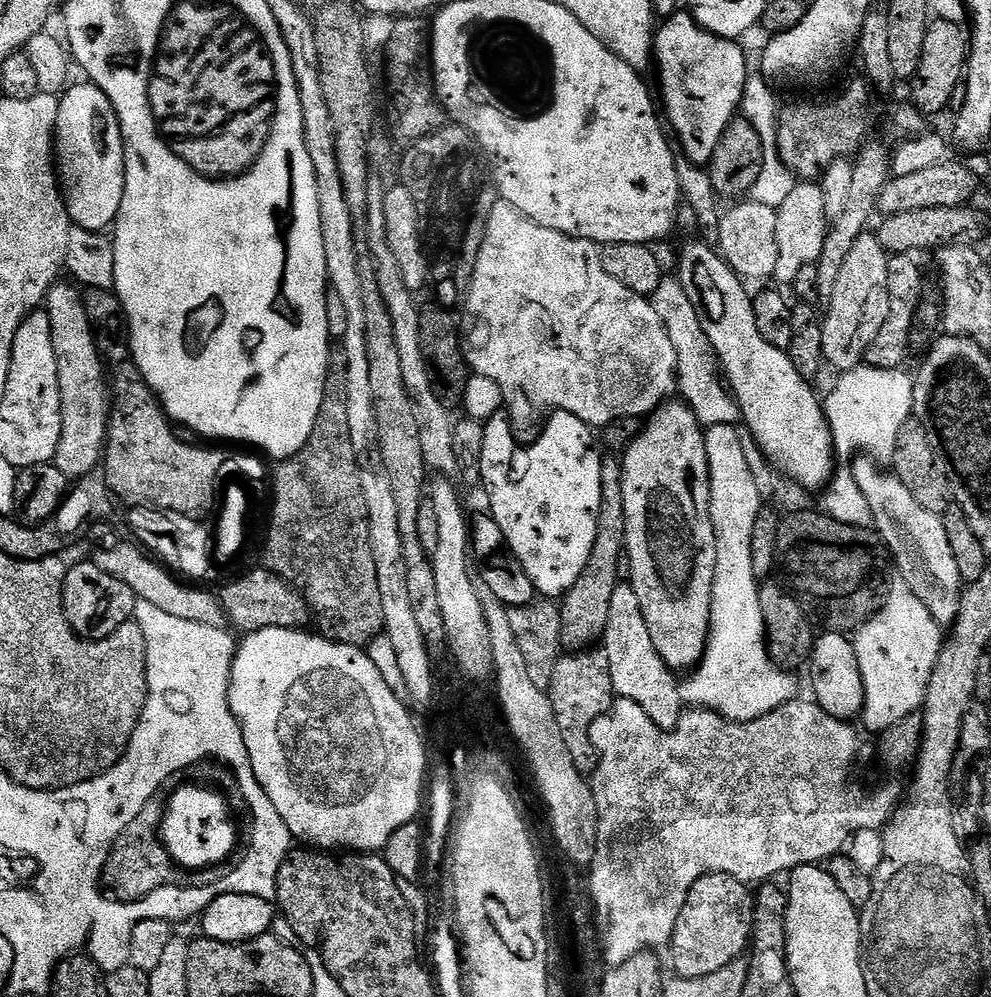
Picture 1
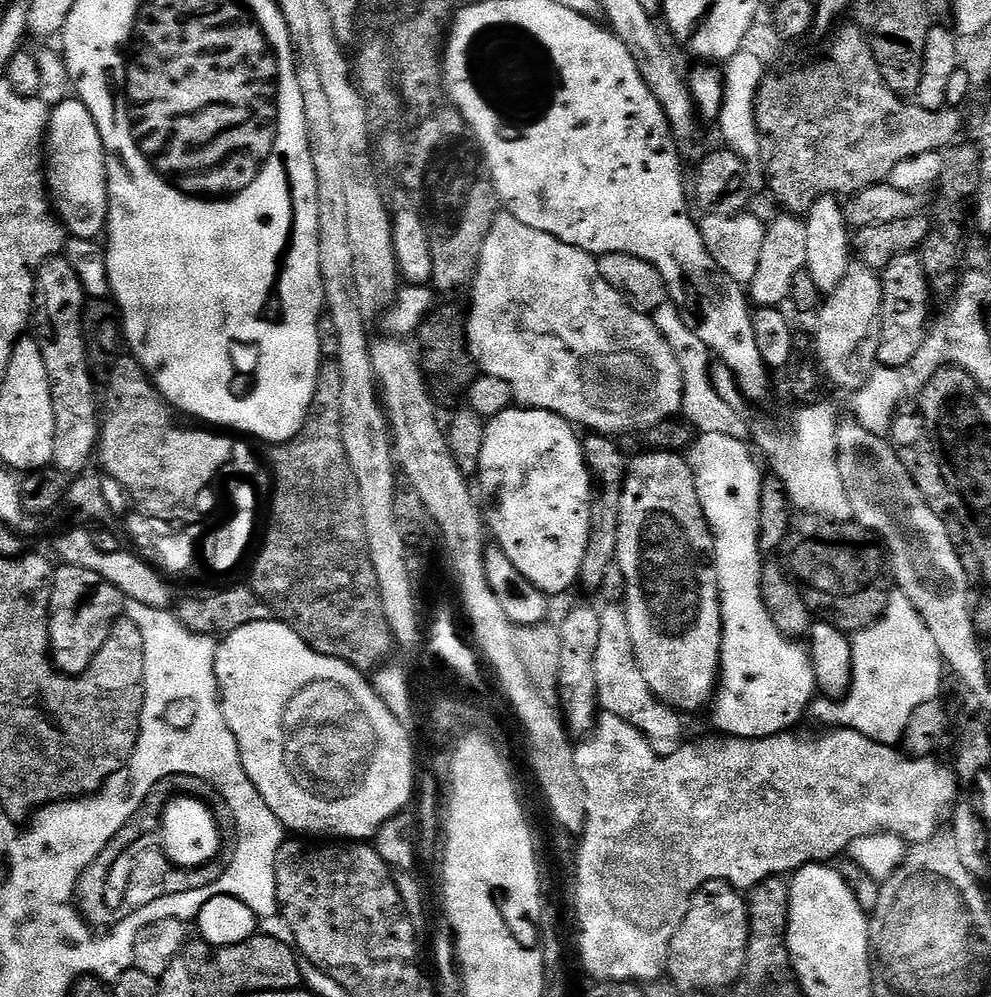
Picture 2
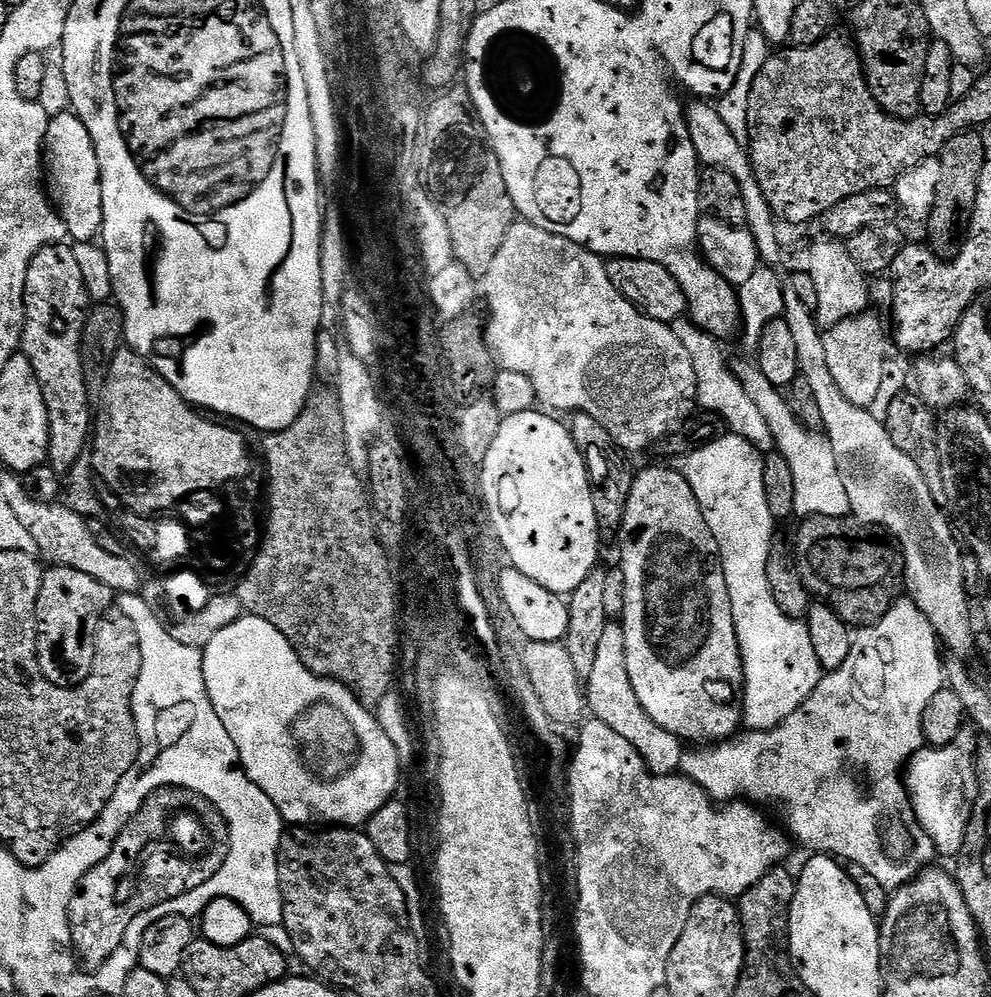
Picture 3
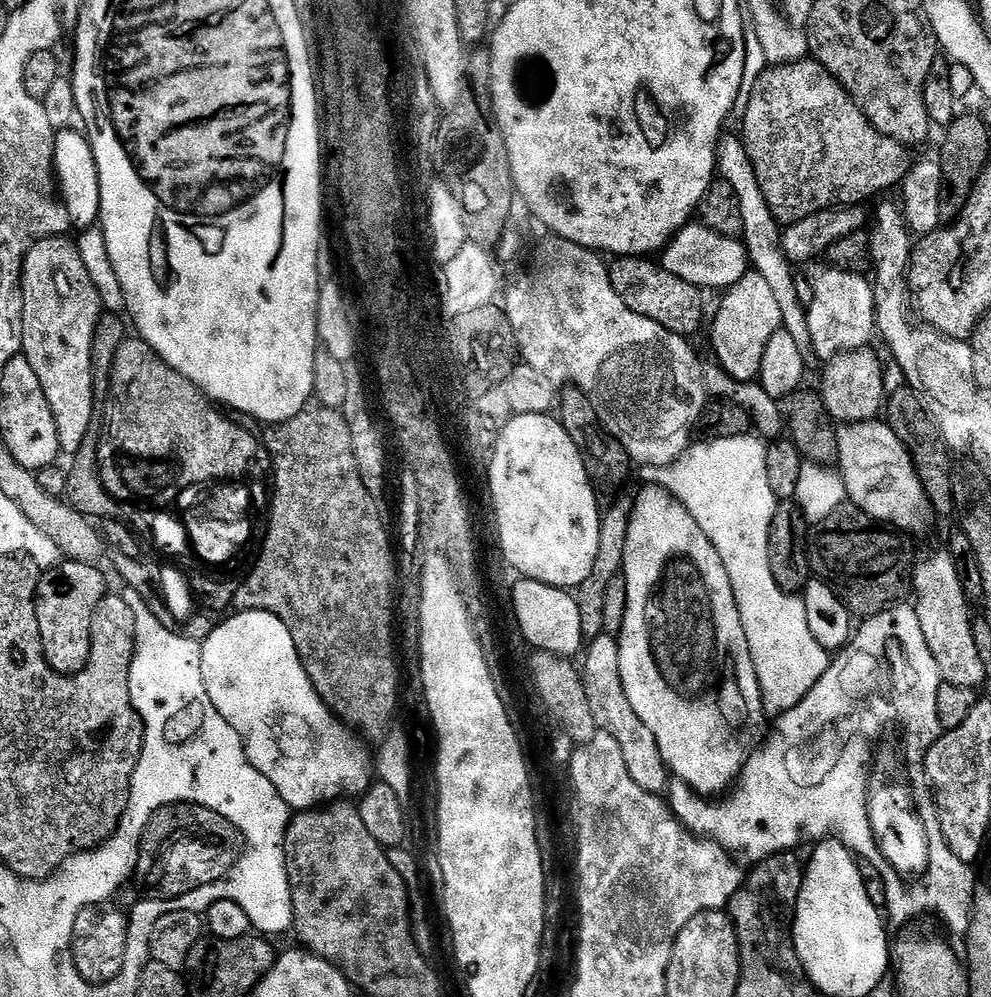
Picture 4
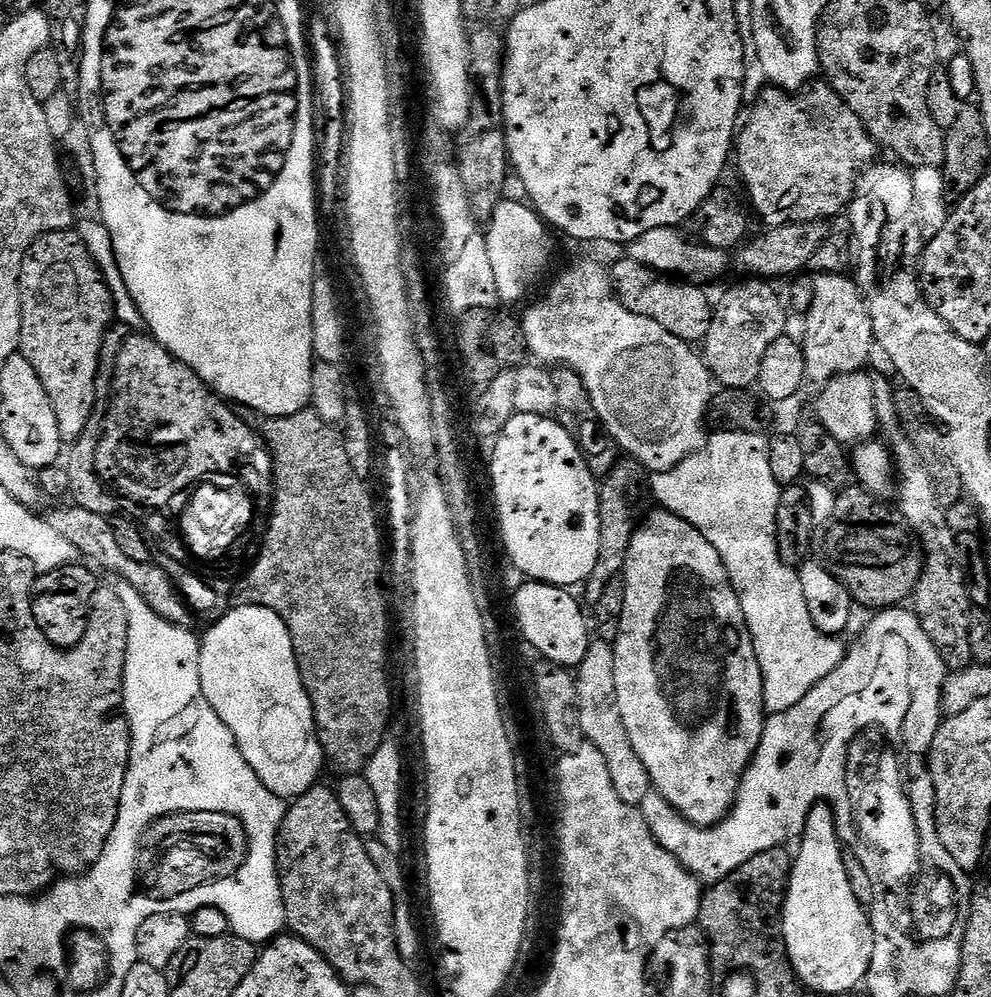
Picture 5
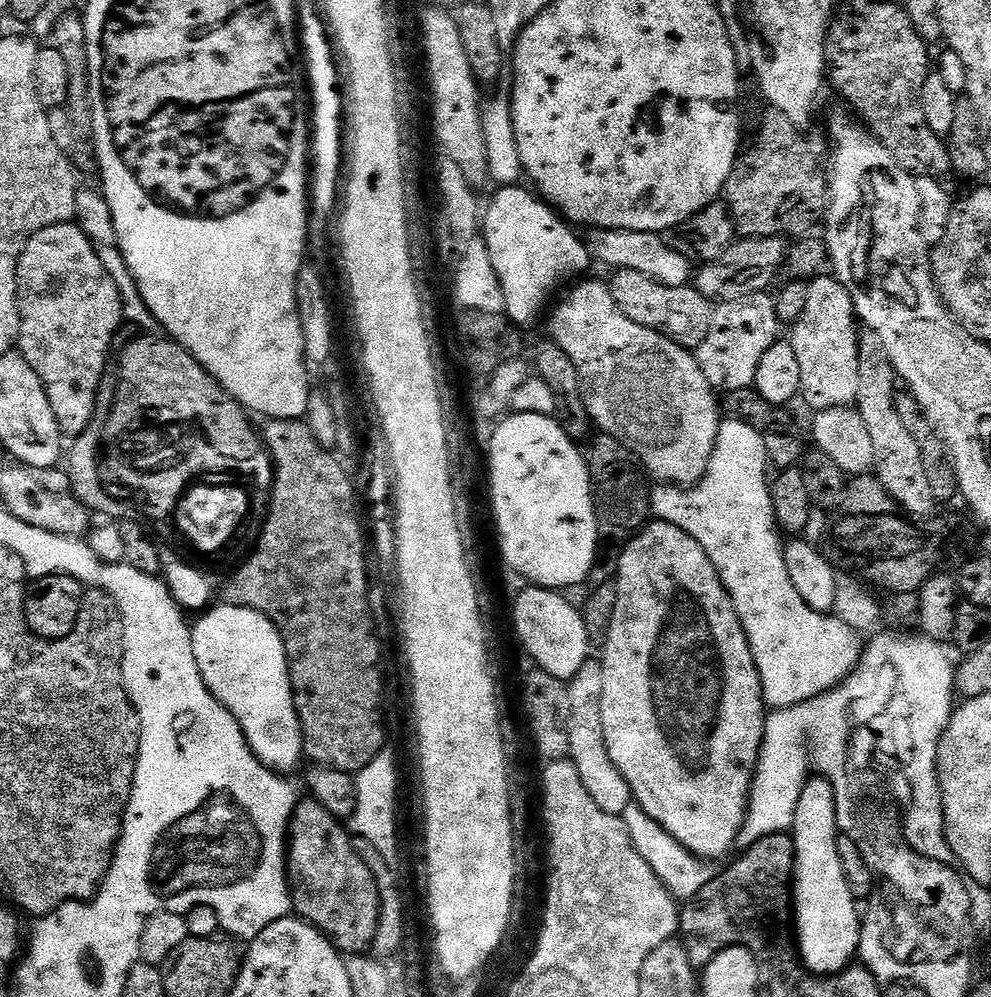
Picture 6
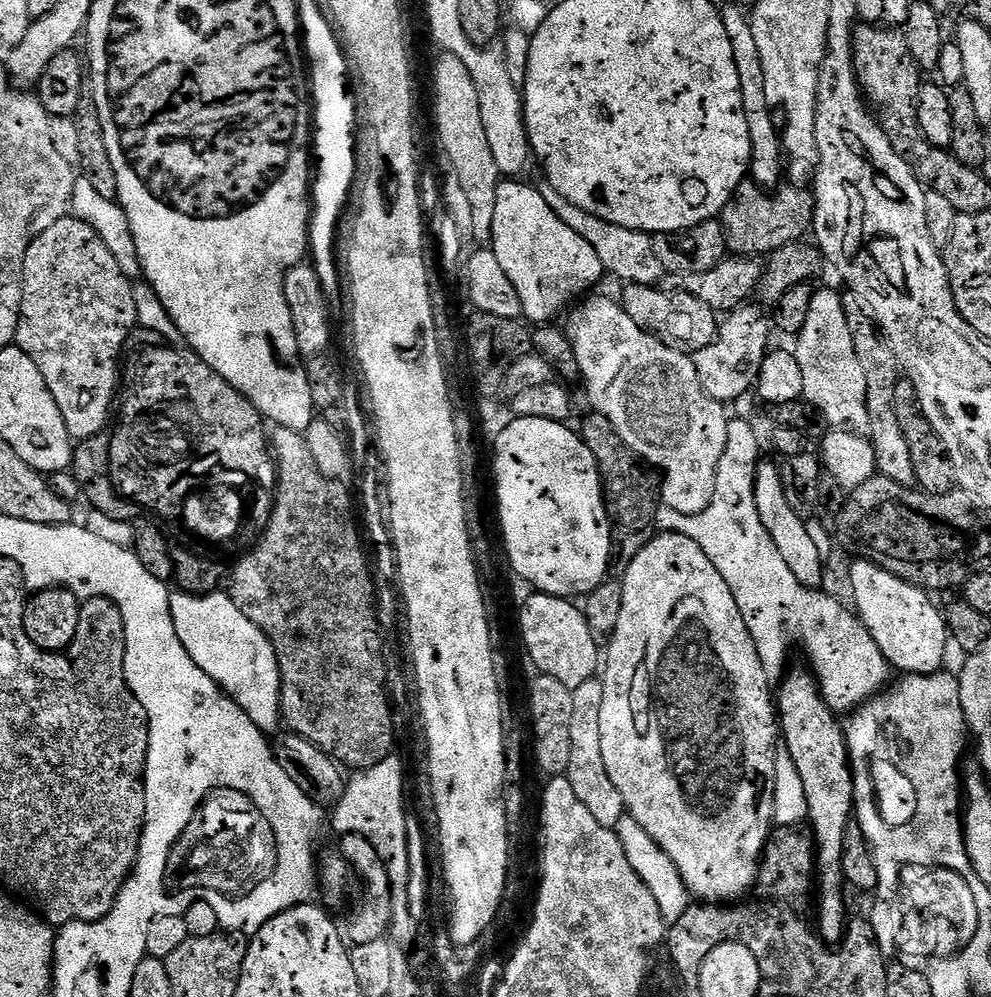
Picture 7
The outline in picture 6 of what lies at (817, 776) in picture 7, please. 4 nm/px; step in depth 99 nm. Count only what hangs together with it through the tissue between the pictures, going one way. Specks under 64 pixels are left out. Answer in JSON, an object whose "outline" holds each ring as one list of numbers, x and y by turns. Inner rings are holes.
{"outline":[[823,778,809,779,802,790,802,798,798,798,798,810,790,829,792,841,796,844,794,932,798,937,800,959,804,961,805,968,809,972,815,972,817,976,837,975,857,959,862,927,861,909,856,909,859,908,858,901,852,896,850,886,846,886,846,874,842,874,842,861,838,858,837,807,838,797,834,794,834,786]]}

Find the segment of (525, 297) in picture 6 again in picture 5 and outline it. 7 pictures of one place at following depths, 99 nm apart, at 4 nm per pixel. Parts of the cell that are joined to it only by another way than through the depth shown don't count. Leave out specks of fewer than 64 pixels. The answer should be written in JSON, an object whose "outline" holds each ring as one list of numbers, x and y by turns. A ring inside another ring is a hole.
{"outline":[[508,198,501,199,487,221,486,250,490,254,490,270,494,270,496,299,501,305,518,303,552,260,553,233,536,209,524,204]]}

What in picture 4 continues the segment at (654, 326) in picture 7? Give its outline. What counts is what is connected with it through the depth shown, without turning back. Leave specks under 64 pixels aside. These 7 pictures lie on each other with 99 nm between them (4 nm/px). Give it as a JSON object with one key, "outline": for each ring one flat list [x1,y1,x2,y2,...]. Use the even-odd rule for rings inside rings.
{"outline":[[638,256,613,259,608,273,614,294,618,294,634,314,642,314,642,318,650,318,650,322,658,322,658,326,685,338,692,338,699,330,704,320,704,300,700,297,703,296,701,289,690,282,682,282,682,278,670,274,670,270,661,268,659,263]]}

